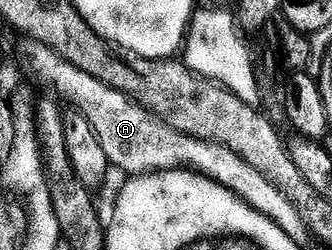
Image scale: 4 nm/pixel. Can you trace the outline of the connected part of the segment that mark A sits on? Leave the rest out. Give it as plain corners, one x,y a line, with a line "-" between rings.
62,62
56,67
52,82
55,92
69,105
79,108
90,119
95,135
102,145
105,160
126,172
126,175
152,174
154,171
191,170
208,179
220,183
223,187
237,193
244,191
262,191
264,174
256,166
250,165
228,146
194,138
169,125
165,116
157,114
143,104
135,102
130,109
130,96
124,101
120,93
116,95
104,89
104,82
78,69
70,63

